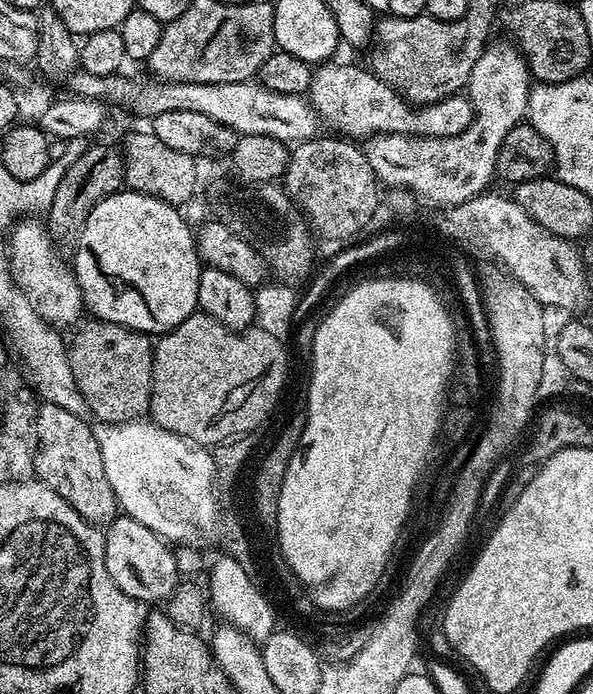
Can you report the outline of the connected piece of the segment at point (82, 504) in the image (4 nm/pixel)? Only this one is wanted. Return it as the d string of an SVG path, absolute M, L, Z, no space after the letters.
M43 403L34 414L33 435L36 440L36 452L34 458L35 477L44 483L70 506L84 520L96 526L106 526L114 520L118 514L119 504L113 488L106 478L105 466L102 464L102 454L98 450L97 440L93 436L91 425L81 416L72 415L68 410L60 406Z

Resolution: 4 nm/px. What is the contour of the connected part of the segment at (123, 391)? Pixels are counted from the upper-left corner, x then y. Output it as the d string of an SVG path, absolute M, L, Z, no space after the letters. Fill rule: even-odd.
M95 318L89 321L79 325L80 333L70 340L68 348L70 370L89 413L102 424L141 419L148 412L152 397L153 337L114 322Z

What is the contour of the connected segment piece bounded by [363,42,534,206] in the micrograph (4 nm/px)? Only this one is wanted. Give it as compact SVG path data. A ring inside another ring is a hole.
M489 43L483 54L474 62L474 70L470 70L470 78L466 85L468 101L472 103L472 121L462 134L442 138L441 136L403 136L402 134L382 134L373 136L363 145L366 158L374 170L377 181L381 185L389 184L389 189L404 189L421 200L429 200L432 204L445 206L461 206L473 196L483 193L488 183L496 176L496 159L502 146L502 138L510 134L515 124L521 123L528 115L528 95L533 86L531 72L524 60L524 53L515 43Z

